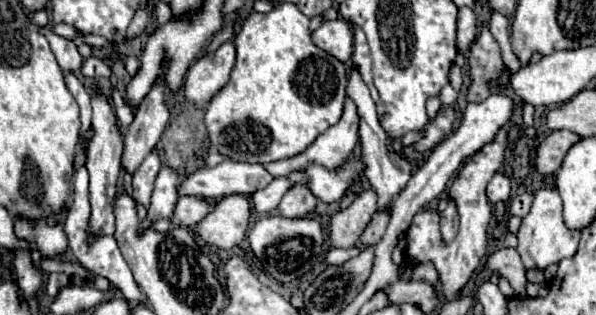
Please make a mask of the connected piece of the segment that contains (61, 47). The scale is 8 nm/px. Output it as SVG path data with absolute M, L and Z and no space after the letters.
M43 28L41 34L45 34L47 42L51 44L51 52L55 54L59 66L61 66L65 72L75 72L75 70L79 70L79 68L83 66L83 58L81 58L81 54L77 52L77 46L75 46L71 40L57 36L51 28Z

